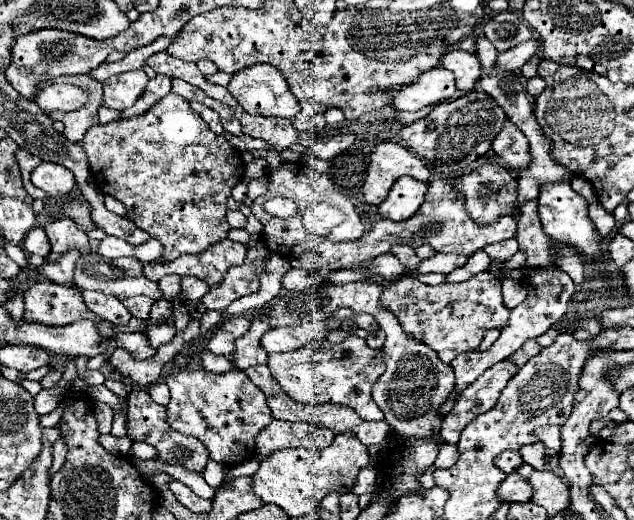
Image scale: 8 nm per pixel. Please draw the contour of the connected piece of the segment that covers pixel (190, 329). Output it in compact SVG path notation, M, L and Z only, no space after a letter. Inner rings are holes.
M190 319L190 323L186 325L184 331L176 333L172 341L164 343L160 349L158 349L158 355L152 357L152 359L146 359L146 361L136 361L132 359L132 355L124 349L114 349L114 353L110 355L108 363L114 365L120 375L124 379L128 379L132 385L140 387L140 389L146 389L150 385L154 385L158 379L160 379L160 373L162 373L162 365L166 361L170 361L178 351L180 347L186 343L186 341L192 341L200 335L200 321L196 319Z

